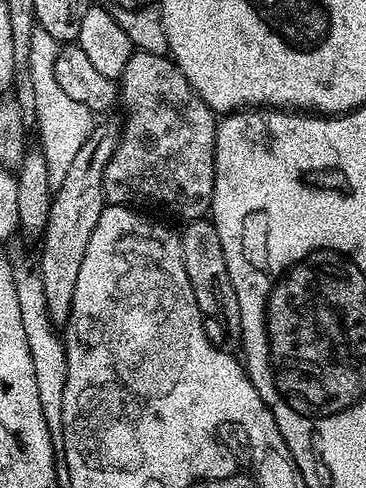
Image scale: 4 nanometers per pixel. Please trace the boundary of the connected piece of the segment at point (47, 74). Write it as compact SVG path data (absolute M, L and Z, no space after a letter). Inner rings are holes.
M35 27L30 39L30 78L35 91L36 129L39 128L39 149L45 156L49 172L49 184L56 190L72 165L73 157L81 149L93 127L91 110L73 100L57 83L55 64L59 53L60 43L45 29Z

